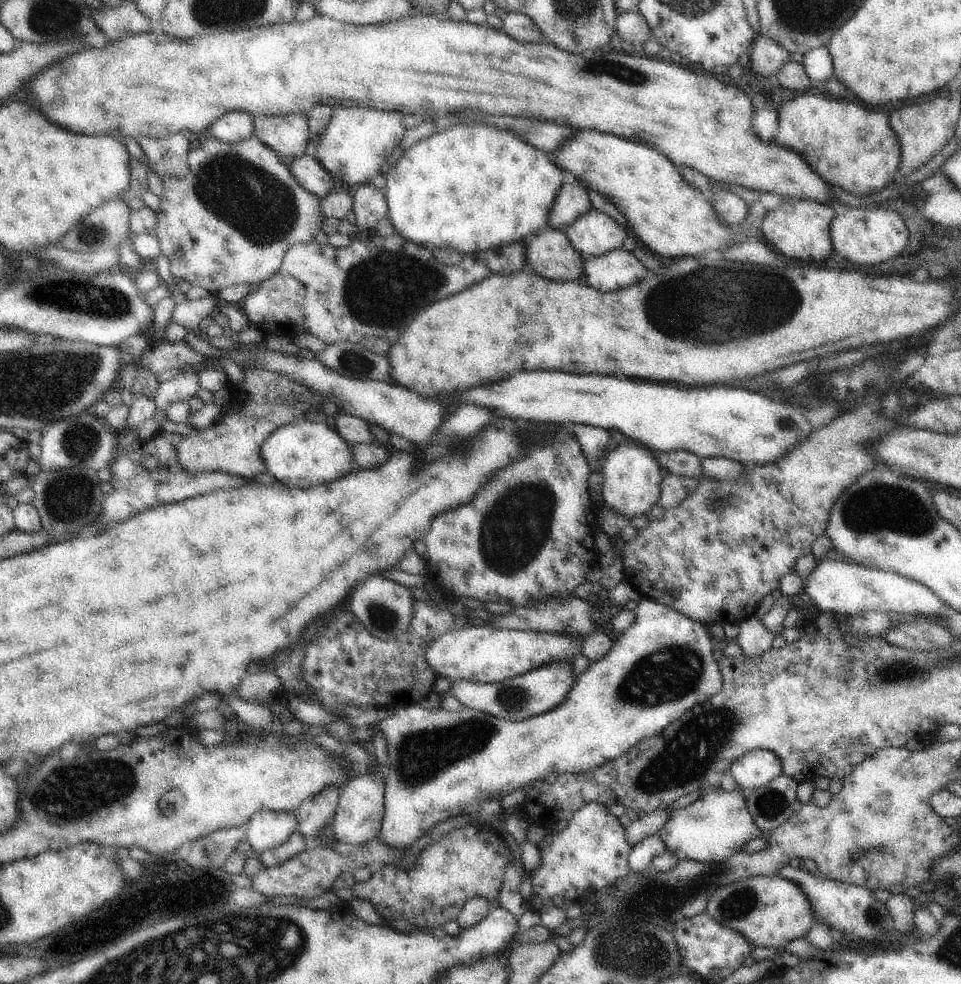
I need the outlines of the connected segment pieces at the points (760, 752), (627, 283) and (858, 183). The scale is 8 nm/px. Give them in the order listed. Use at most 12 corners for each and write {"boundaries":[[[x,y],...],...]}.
{"boundaries":[[[754,749],[730,772],[740,789],[767,785],[782,774],[773,750]],[[623,249],[584,256],[582,282],[603,293],[630,288],[646,275]],[[806,92],[773,144],[830,186],[876,196],[898,176],[886,114]]]}

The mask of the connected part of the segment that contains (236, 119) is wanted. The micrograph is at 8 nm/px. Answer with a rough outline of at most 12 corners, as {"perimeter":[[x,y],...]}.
{"perimeter":[[223,114],[207,134],[230,144],[254,136],[253,117]]}

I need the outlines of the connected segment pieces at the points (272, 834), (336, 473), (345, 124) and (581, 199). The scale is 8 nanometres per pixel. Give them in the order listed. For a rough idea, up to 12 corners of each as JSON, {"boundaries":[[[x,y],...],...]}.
{"boundaries":[[[261,810],[246,824],[252,855],[278,848],[301,814]],[[326,423],[280,425],[261,459],[281,486],[312,488],[352,470]],[[334,108],[315,158],[367,185],[402,140],[402,114]],[[564,176],[546,228],[565,230],[591,209],[588,192]]]}

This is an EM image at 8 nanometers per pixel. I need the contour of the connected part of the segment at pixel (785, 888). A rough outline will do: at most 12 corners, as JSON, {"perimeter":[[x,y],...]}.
{"perimeter":[[752,877],[707,915],[752,947],[784,949],[816,924],[799,885]]}

